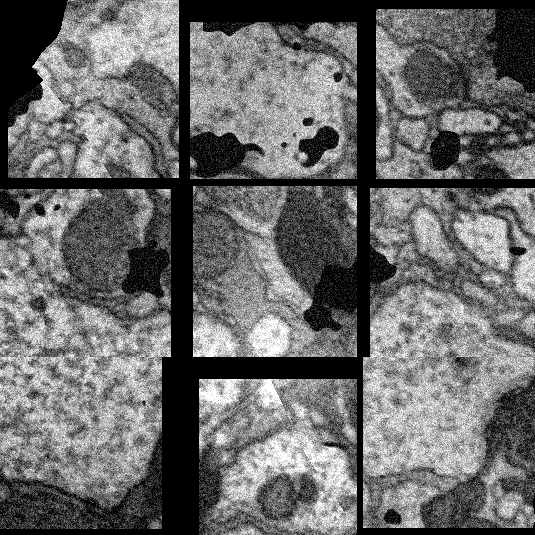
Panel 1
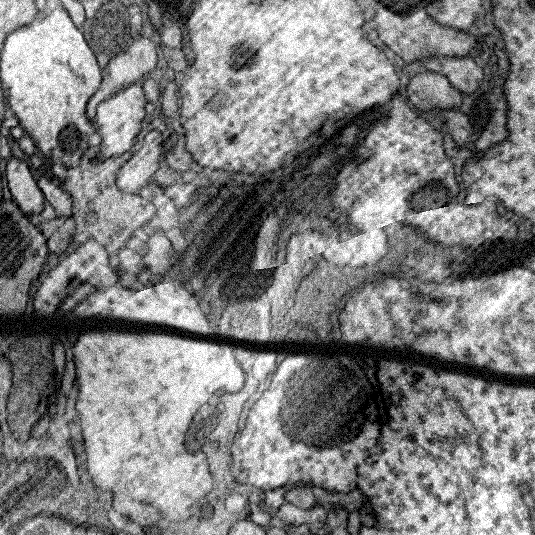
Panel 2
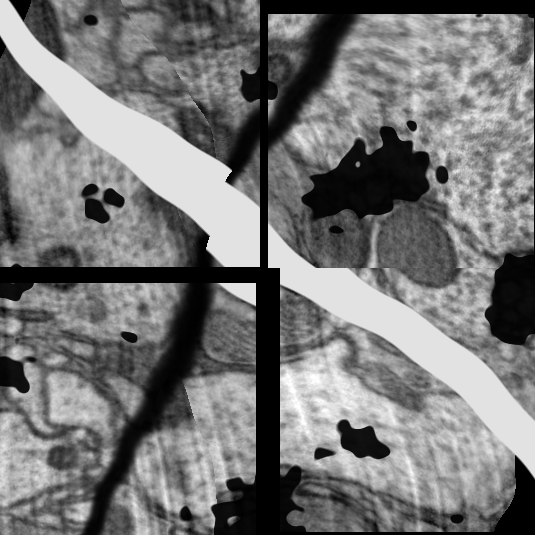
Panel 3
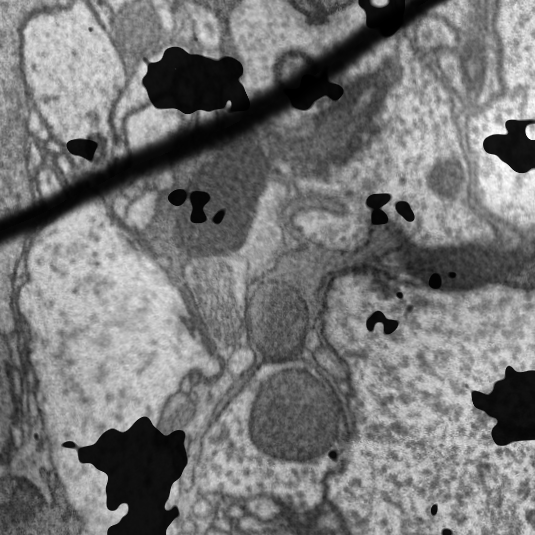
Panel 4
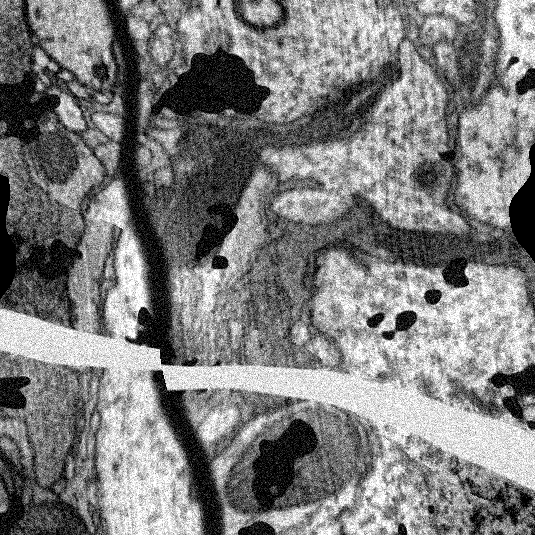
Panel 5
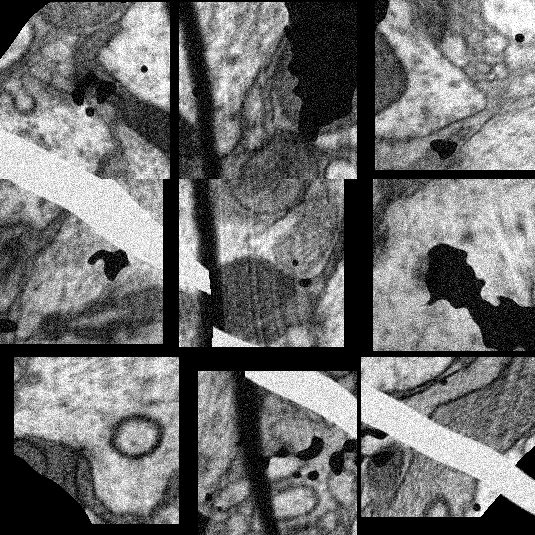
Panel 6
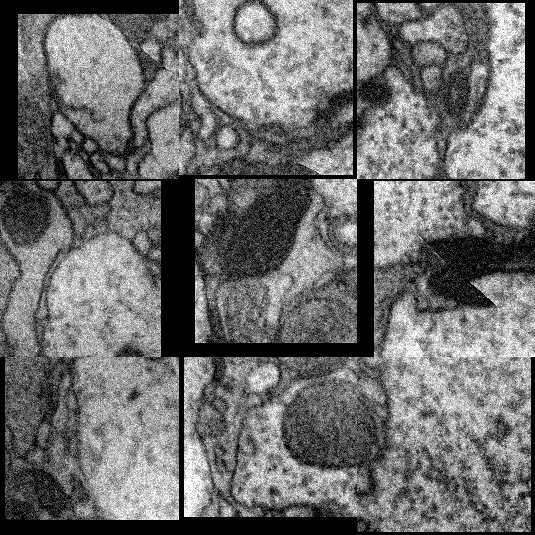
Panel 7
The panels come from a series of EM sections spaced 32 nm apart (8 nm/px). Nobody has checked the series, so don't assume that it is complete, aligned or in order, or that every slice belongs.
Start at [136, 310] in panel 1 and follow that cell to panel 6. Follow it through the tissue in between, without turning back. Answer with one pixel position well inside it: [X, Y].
[253, 102]

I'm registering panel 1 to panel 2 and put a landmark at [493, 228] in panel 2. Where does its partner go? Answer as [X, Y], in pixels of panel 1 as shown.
[227, 498]

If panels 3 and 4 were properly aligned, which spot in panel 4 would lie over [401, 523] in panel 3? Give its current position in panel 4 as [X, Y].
[32, 465]

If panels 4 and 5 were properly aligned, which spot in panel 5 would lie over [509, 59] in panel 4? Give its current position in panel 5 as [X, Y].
[509, 49]

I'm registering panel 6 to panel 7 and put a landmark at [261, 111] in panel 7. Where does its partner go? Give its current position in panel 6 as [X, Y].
[215, 389]

